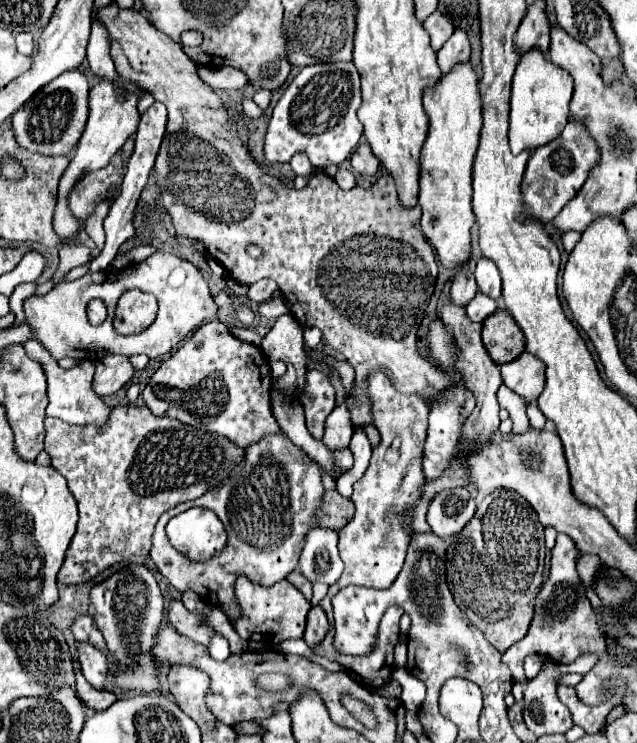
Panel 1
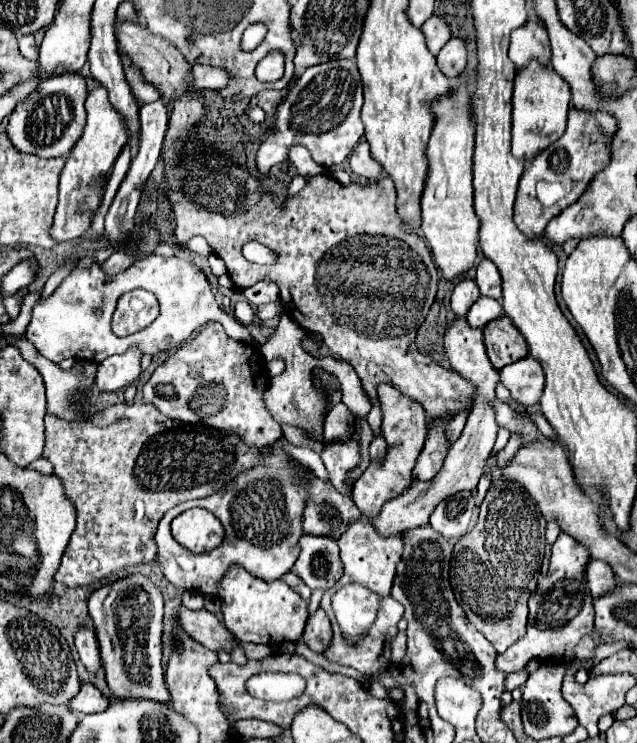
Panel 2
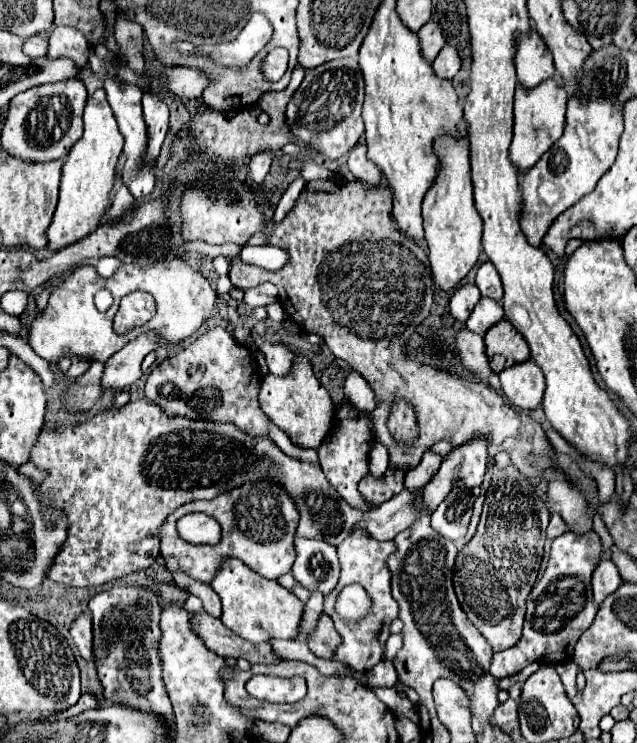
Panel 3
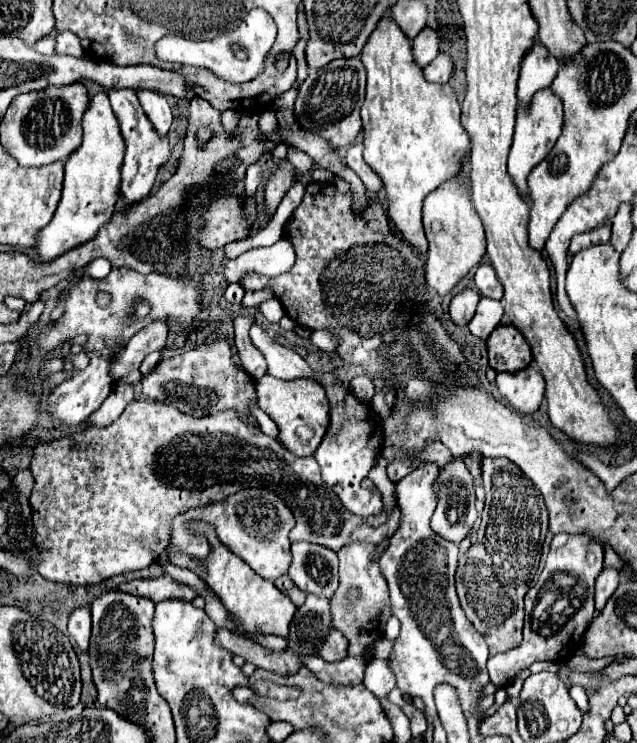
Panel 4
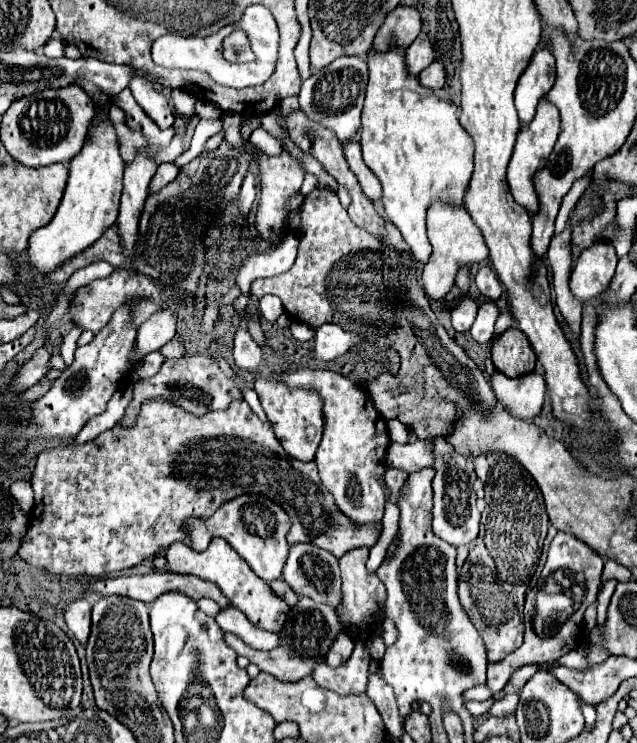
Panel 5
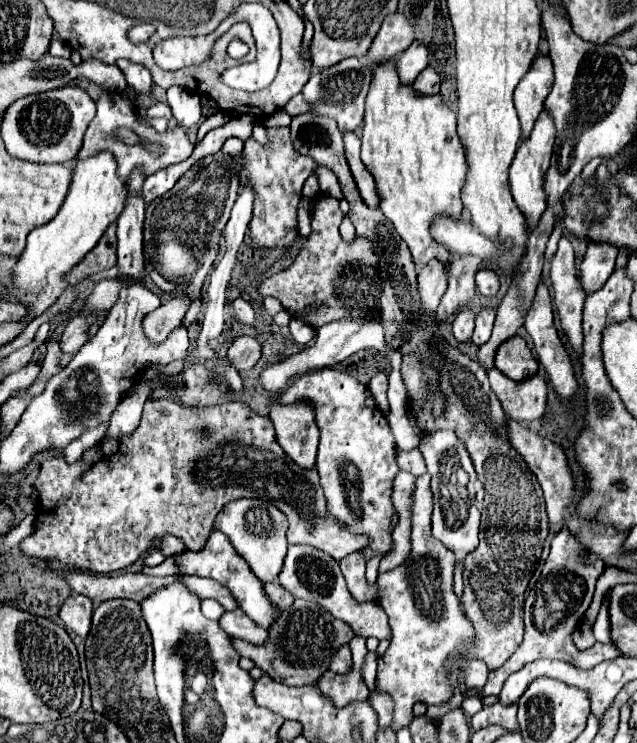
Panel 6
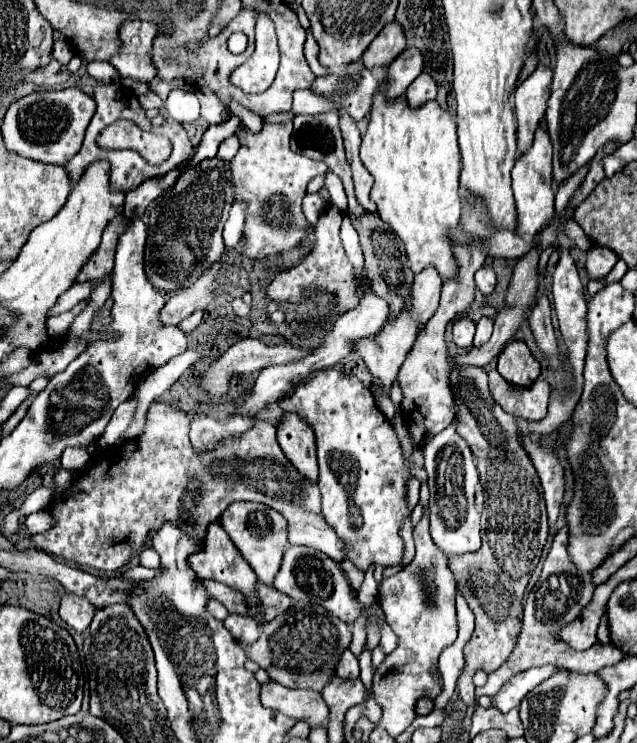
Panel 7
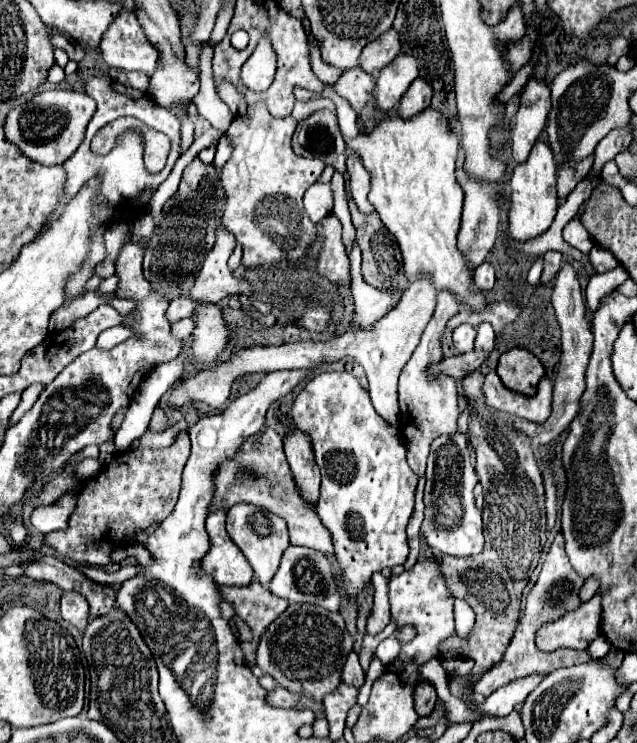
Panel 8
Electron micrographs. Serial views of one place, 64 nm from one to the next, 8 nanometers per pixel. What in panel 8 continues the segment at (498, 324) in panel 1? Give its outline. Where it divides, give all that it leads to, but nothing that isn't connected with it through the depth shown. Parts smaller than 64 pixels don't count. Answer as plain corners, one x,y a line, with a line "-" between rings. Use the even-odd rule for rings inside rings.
524,348
508,350
500,356
498,376
506,388
518,390
524,396
534,396
540,378
546,374
540,360

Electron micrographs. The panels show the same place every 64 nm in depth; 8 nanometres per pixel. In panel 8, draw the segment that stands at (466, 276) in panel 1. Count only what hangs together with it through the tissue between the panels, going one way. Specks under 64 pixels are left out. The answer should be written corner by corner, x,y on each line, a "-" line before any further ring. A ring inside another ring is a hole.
462,324
454,330
454,348
460,354
474,350
474,338
476,338
476,330
470,324

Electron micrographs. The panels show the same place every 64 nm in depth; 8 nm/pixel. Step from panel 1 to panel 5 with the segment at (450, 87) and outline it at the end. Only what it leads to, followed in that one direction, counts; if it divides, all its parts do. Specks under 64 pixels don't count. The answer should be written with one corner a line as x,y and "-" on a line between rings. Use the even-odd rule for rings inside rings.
446,202
432,204
428,208
428,238
430,238
434,252
422,270
422,284
424,284
426,296
434,304
448,294
460,266
482,262
486,260
488,252
486,252
486,244
484,244
484,238
478,226
472,222
464,206
450,206

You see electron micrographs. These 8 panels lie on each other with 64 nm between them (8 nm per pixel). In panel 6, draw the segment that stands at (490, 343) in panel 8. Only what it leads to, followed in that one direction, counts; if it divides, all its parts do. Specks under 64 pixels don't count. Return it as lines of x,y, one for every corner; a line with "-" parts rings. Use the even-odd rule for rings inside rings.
484,308
478,316
476,316
476,328
474,328
474,336
472,336
472,342
476,346
482,346
490,334
492,334
492,324
494,324
494,316
496,312
492,308

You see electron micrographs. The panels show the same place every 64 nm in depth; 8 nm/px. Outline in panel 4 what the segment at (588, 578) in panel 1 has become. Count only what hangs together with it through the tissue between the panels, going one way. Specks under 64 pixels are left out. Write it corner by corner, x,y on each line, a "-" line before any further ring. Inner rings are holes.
614,568
602,570
602,574
596,580
596,612
600,612
606,606
608,598
618,588
618,582
620,582
620,574

